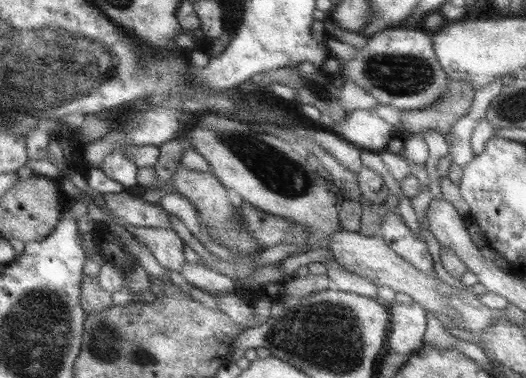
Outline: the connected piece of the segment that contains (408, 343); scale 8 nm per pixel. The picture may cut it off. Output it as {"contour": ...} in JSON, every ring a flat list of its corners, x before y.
{"contour":[[395,304,391,312,388,347,392,353,410,355,423,345,427,329,427,312,421,304]]}

